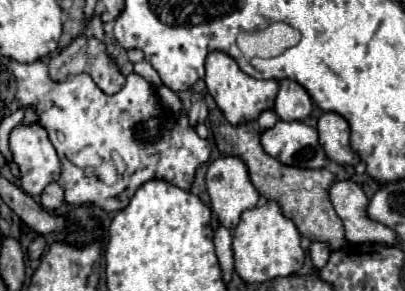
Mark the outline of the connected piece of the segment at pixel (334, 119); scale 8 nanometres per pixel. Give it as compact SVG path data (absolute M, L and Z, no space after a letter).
M325 112L317 122L319 144L325 156L337 164L359 164L359 156L349 148L349 124L335 112Z

